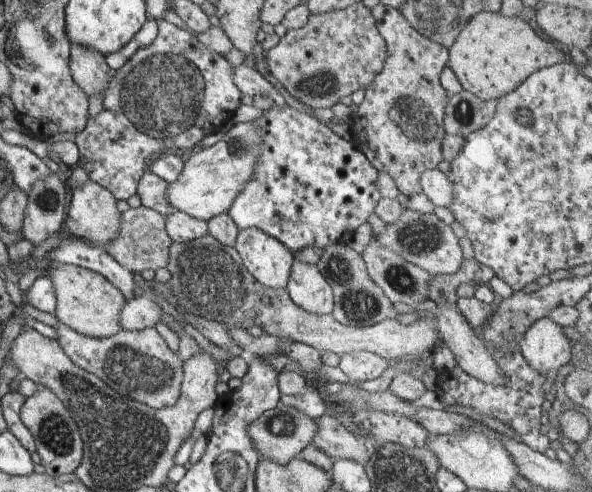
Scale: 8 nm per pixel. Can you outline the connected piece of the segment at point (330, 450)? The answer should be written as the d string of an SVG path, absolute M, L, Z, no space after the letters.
M328 413L317 417L314 421L317 430L311 443L320 451L333 460L351 459L365 465L371 449L364 441Z

